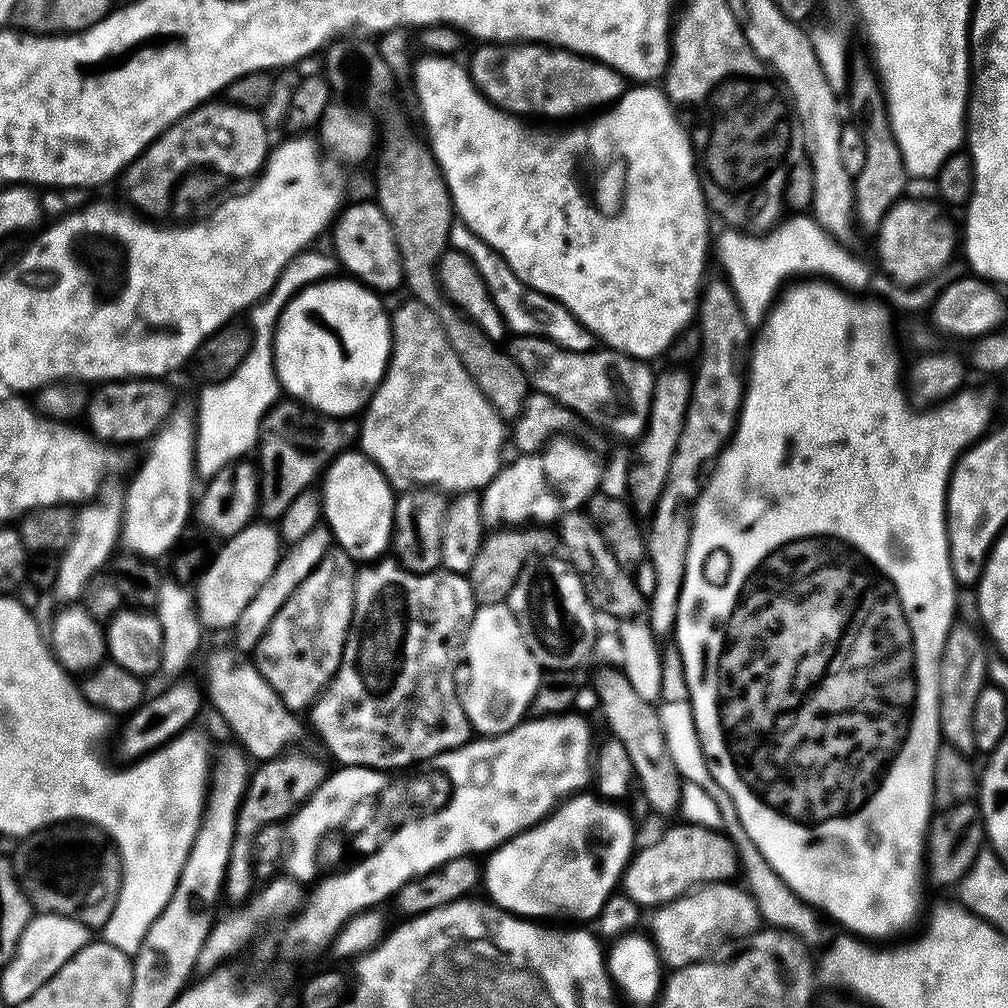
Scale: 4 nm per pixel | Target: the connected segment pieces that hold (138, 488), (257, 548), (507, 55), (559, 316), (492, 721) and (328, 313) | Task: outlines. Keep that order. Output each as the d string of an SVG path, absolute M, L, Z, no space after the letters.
M180 410L173 411L170 419L151 441L152 448L148 458L139 468L128 488L124 490L124 516L121 520L118 542L124 549L142 558L158 558L166 553L179 538L186 520L192 512L192 480L196 471L195 421Z
M253 522L221 544L224 545L220 553L209 562L208 569L194 587L195 611L205 629L231 629L259 588L270 578L282 555L280 533L268 522Z
M520 42L515 46L516 48L500 48L504 46L480 46L480 49L472 56L472 64L470 63L470 75L472 83L475 84L476 89L486 97L490 103L499 108L501 112L515 114L520 118L528 118L524 116L572 116L575 112L588 112L591 108L596 108L599 104L603 106L611 106L624 95L626 91L626 77L616 69L611 68L609 64L602 64L598 60L591 59L587 56L582 56L567 50L557 50L552 46L541 46L536 42Z
M453 223L448 238L455 251L466 254L466 258L474 262L478 274L482 274L498 310L504 316L505 325L513 333L525 336L547 336L555 344L571 352L591 352L597 347L596 337L560 301L545 296L543 292L534 291L525 281L519 280L512 273L512 267L485 240L474 235L465 224Z
M503 602L477 607L462 649L462 660L463 663L468 663L468 673L465 674L464 684L462 680L462 687L459 689L460 701L468 723L481 737L501 736L521 723L529 715L534 694L542 683L540 664L534 662L534 654L526 650L524 628L507 606L508 604Z
M355 278L336 279L321 280L302 289L284 308L274 341L276 378L289 397L303 402L309 409L333 418L352 418L372 399L376 385L384 377L388 353L392 351L392 329L389 313L384 313L381 297L373 289Z

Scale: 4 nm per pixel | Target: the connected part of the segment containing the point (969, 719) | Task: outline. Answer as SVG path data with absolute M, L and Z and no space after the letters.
M957 623L948 632L940 659L940 735L959 752L977 751L974 742L974 706L978 694L986 687L989 657L984 656L984 644L972 628Z

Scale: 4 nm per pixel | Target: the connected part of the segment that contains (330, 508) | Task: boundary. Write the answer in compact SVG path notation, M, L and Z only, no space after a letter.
M345 450L335 456L322 473L318 489L320 488L320 504L324 507L323 523L330 529L331 539L338 545L339 551L345 552L356 562L376 562L381 559L379 556L384 551L389 551L392 542L394 489L370 457L365 456L363 451L352 451Z

